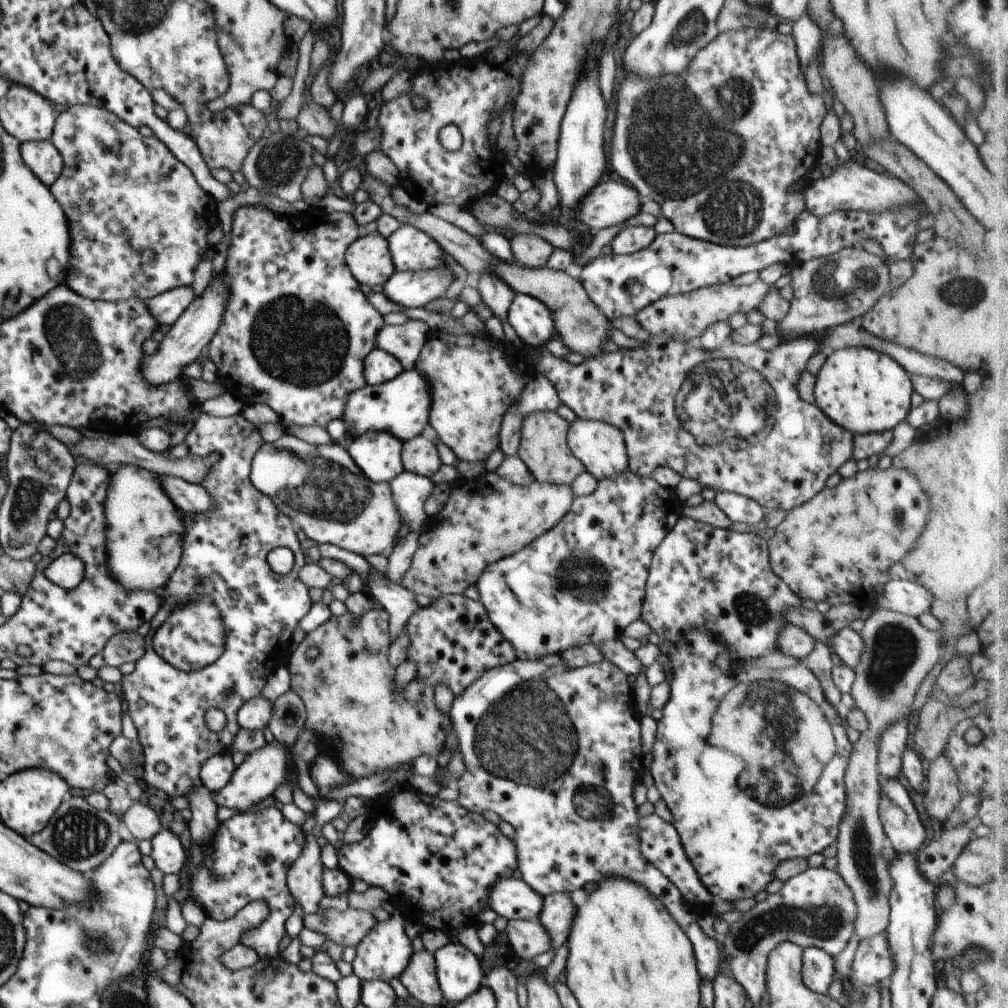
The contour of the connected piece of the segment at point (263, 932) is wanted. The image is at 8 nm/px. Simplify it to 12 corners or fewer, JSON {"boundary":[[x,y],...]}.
{"boundary":[[271,806],[222,821],[202,847],[191,896],[231,919],[270,908],[241,943],[281,954],[292,916],[287,872],[302,826]]}

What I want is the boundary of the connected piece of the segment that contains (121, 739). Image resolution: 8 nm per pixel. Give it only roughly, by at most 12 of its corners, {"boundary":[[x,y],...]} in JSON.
{"boundary":[[117,736],[109,754],[139,780],[144,753],[137,740]]}

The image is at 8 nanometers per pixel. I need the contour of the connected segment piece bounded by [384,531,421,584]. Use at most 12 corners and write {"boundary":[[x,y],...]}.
{"boundary":[[410,531],[398,540],[387,556],[384,576],[401,580],[418,548],[420,535]]}

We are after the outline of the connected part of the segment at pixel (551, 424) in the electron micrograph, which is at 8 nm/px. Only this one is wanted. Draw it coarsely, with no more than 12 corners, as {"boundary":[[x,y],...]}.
{"boundary":[[556,411],[523,418],[518,456],[536,481],[571,485],[586,471]]}

